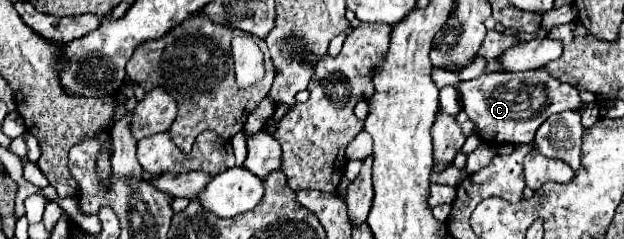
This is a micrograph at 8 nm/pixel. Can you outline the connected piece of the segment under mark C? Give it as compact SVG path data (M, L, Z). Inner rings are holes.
M530 69L530 71L520 71L520 73L482 73L476 79L464 81L460 85L460 101L464 113L470 117L470 121L476 127L478 137L494 147L500 145L520 145L520 143L532 143L536 129L550 117L562 111L580 111L584 107L580 99L580 91L574 85L566 85L558 79L554 79L546 69Z

